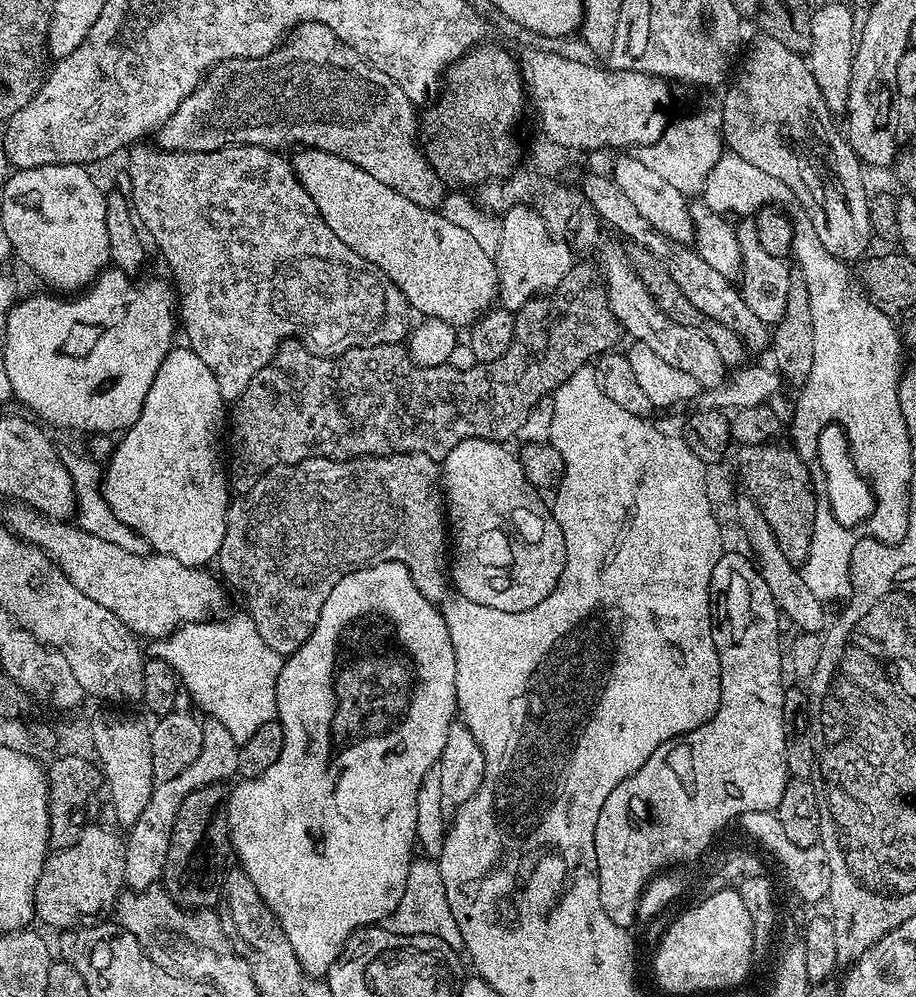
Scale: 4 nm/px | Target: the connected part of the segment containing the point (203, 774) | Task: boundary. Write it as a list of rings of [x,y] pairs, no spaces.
[[[208,718],[203,721],[202,754],[194,760],[178,778],[170,778],[170,782],[156,784],[141,816],[127,829],[124,857],[126,870],[124,878],[127,887],[132,890],[151,888],[164,875],[164,863],[170,850],[170,834],[174,830],[176,815],[185,800],[193,792],[199,792],[210,784],[220,784],[235,777],[238,773],[238,754],[240,745],[234,742],[230,730],[222,726],[217,720]]]

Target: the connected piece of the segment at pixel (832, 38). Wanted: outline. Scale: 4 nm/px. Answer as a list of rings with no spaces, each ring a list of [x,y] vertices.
[[[824,4],[812,20],[807,21],[812,45],[806,54],[810,70],[814,74],[814,82],[818,82],[818,90],[824,99],[829,113],[843,113],[848,106],[850,90],[850,74],[852,73],[852,53],[854,41],[858,36],[857,21],[852,21],[852,12],[844,4]]]

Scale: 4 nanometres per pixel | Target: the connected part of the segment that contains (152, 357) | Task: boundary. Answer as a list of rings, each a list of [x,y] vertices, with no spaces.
[[[109,267],[97,276],[93,284],[88,285],[79,294],[72,294],[65,298],[60,294],[48,294],[52,296],[28,296],[25,300],[17,299],[8,311],[6,330],[2,334],[4,340],[4,356],[2,362],[6,366],[6,374],[10,374],[10,386],[12,396],[20,399],[37,421],[45,425],[57,424],[60,428],[81,428],[84,432],[116,432],[123,433],[134,422],[138,422],[138,414],[142,414],[142,406],[146,402],[146,394],[150,394],[150,386],[154,386],[154,378],[162,366],[162,362],[172,351],[176,332],[178,336],[178,293],[167,279],[144,280],[141,284],[135,284],[133,277],[127,272]]]

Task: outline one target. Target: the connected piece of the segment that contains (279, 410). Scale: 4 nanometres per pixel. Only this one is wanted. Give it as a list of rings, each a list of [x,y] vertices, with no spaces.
[[[573,270],[569,272],[566,279],[552,292],[541,295],[539,298],[526,302],[526,306],[515,313],[516,329],[514,330],[514,342],[510,342],[510,350],[502,354],[489,364],[475,364],[470,370],[458,370],[451,367],[449,363],[442,366],[430,366],[429,368],[418,368],[410,358],[407,347],[403,343],[398,344],[371,344],[361,348],[351,348],[340,356],[315,356],[310,350],[306,350],[299,342],[284,342],[271,353],[269,362],[250,378],[250,386],[234,402],[236,408],[232,412],[232,461],[227,461],[226,471],[231,487],[237,493],[249,492],[254,486],[256,477],[264,475],[270,469],[280,464],[297,464],[303,460],[309,460],[315,456],[329,456],[331,460],[354,460],[361,456],[395,456],[398,452],[414,452],[421,456],[428,456],[437,462],[443,461],[445,456],[454,450],[463,440],[494,440],[497,442],[508,442],[508,439],[519,437],[522,430],[522,422],[526,422],[530,410],[539,400],[552,396],[557,388],[570,378],[579,368],[585,367],[589,362],[595,361],[604,355],[605,352],[613,351],[616,344],[622,337],[620,323],[616,317],[608,311],[608,298],[599,283],[592,281],[588,272]]]

